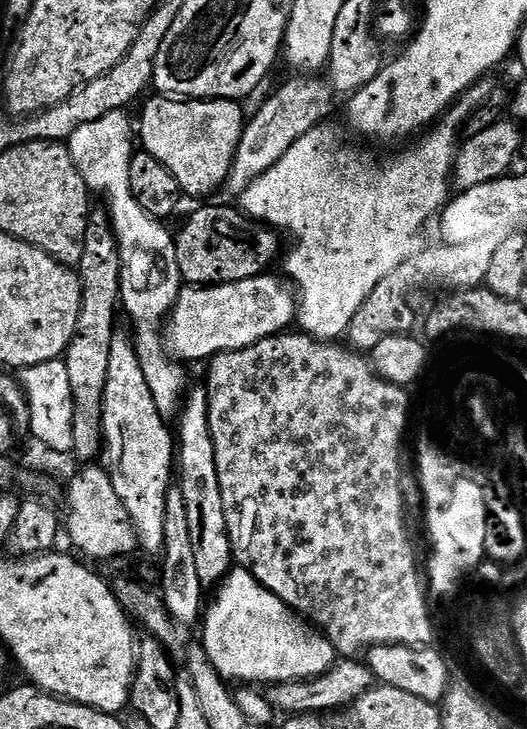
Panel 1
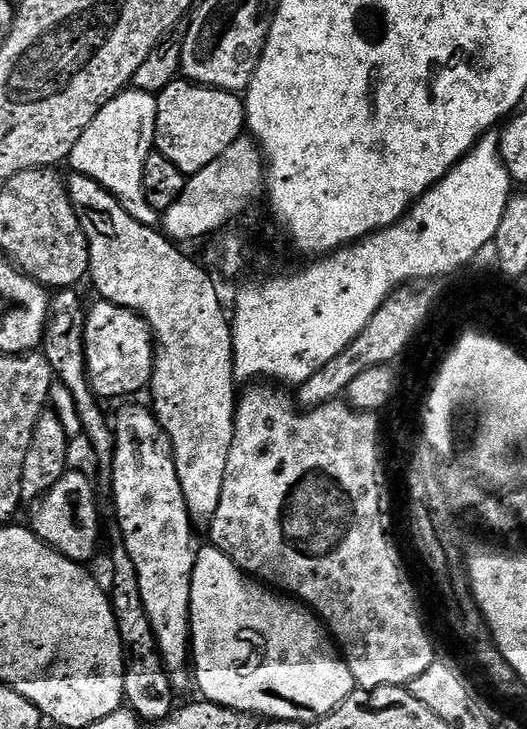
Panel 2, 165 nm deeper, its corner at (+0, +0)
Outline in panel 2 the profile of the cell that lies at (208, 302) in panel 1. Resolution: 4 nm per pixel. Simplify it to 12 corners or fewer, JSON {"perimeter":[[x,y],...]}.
{"perimeter":[[108,300],[87,309],[85,362],[101,401],[152,383],[152,327]]}

